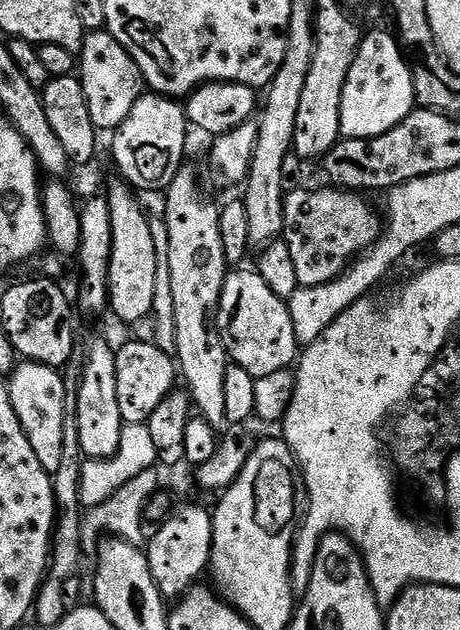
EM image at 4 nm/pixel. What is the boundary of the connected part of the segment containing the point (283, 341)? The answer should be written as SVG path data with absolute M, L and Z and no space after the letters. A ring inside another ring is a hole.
M234 269L227 274L226 280L224 281L224 289L220 293L220 305L218 306L218 336L222 339L222 344L226 350L229 362L240 369L248 369L250 376L257 381L260 377L268 377L268 373L280 373L281 371L293 368L300 355L300 345L296 341L296 333L292 329L292 317L290 316L290 308L287 300L276 297L276 293L272 293L272 289L268 289L268 285L264 282L264 277L260 277L257 270L238 270L242 269Z

